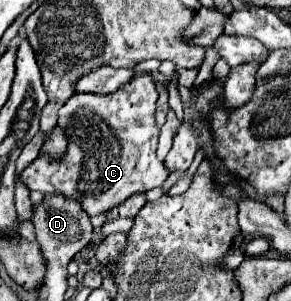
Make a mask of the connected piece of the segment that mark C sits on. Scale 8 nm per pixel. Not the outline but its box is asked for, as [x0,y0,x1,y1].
[22,73,170,215]

